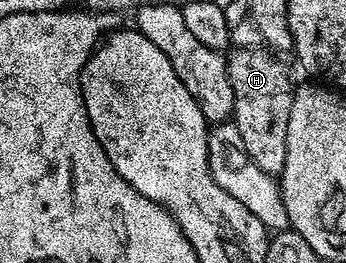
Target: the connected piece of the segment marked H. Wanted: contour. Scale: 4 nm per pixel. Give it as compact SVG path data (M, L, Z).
M236 49L231 54L230 52L226 57L226 67L227 67L227 77L232 85L233 93L235 95L235 105L233 112L233 122L237 131L240 134L240 145L243 149L244 153L248 156L249 160L256 164L260 170L266 172L270 176L276 177L279 176L285 165L286 159L286 137L288 135L288 121L290 119L290 111L292 111L292 103L294 97L294 83L290 81L290 75L285 67L285 65L279 60L281 59L277 54L274 54L272 51L268 49Z

